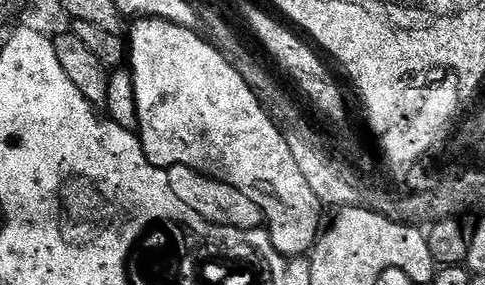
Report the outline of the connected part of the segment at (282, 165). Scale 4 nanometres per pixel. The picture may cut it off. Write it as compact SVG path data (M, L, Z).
M138 18L134 23L137 24L134 25L133 32L127 35L127 43L131 48L131 70L133 84L135 85L137 112L139 113L137 131L139 132L139 138L145 150L147 161L151 161L151 165L166 169L175 165L187 165L191 170L198 171L201 175L210 175L212 179L218 179L235 189L239 189L239 193L243 193L243 197L251 197L251 201L255 201L255 205L259 205L264 222L267 224L270 239L279 254L286 257L308 256L314 250L323 230L323 222L321 223L323 205L317 200L315 193L311 193L311 185L307 185L303 172L299 170L299 165L295 165L295 157L291 157L291 149L289 148L286 132L281 132L284 130L265 112L263 105L256 99L255 93L248 87L247 82L243 81L239 73L224 60L223 56L217 51L216 46L204 34L198 33L191 27L176 27L162 19Z

